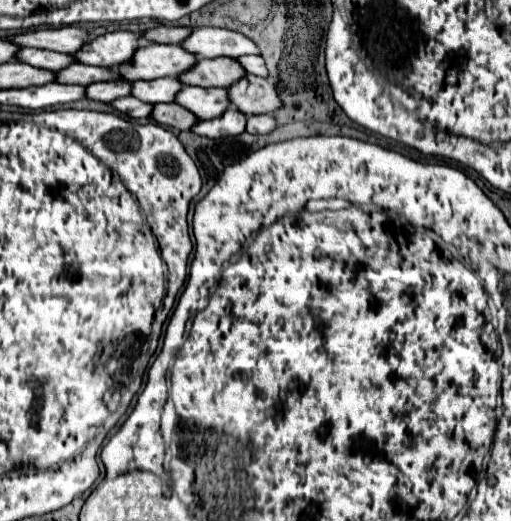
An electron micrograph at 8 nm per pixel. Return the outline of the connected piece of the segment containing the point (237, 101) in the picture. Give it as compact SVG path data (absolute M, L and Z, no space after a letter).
M246 75L228 87L228 99L244 115L274 113L280 107L276 87L268 79L256 75Z

